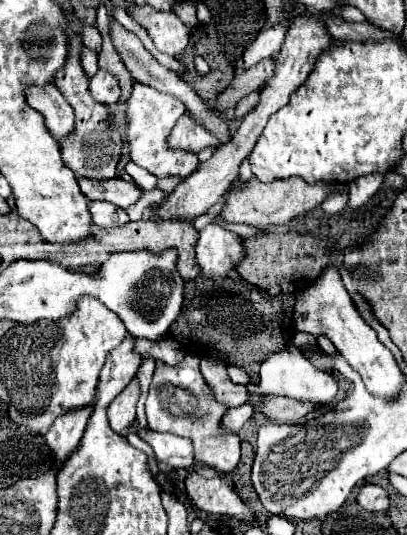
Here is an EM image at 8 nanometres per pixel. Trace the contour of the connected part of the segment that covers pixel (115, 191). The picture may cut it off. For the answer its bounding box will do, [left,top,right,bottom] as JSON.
[78,177,142,209]

